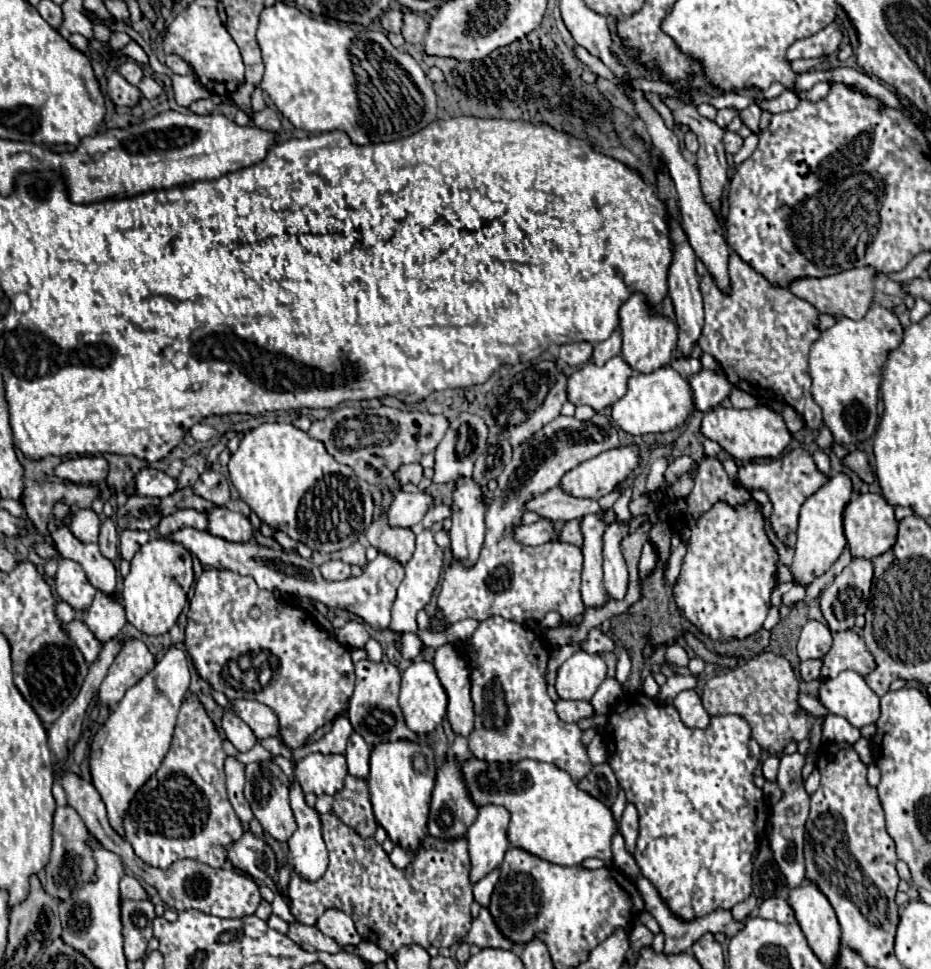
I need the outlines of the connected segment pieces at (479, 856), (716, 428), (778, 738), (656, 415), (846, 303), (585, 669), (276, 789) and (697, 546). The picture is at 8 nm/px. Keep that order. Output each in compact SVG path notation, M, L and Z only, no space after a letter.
M491 804L479 808L477 820L467 832L467 844L471 856L471 872L469 872L471 884L475 884L485 874L501 866L503 854L509 848L507 824L509 824L509 812L503 806Z
M717 406L705 412L701 422L701 434L709 440L715 440L727 454L735 460L753 460L753 458L777 458L791 442L791 434L785 426L781 414L767 406L755 406L751 410L723 408Z
M763 652L737 670L713 676L705 684L701 698L709 716L737 714L745 718L759 746L771 754L781 754L791 740L795 742L805 740L815 722L815 716L805 712L797 704L797 694L799 694L799 682L793 674L789 660L785 660L783 656L775 656L773 652Z
M665 366L649 374L633 374L627 382L627 394L611 406L613 422L627 434L643 436L667 432L685 422L693 408L693 392L687 380L679 376L673 368Z
M865 266L865 268L851 268L851 270L845 270L841 274L835 274L835 276L827 276L827 278L801 278L801 280L795 280L789 290L807 300L809 304L813 304L821 314L831 314L835 318L839 316L847 316L851 320L859 320L867 314L867 310L871 308L873 304L873 298L875 298L875 270L871 266Z
M577 650L557 668L555 688L563 700L591 700L607 676L601 656Z
M271 760L247 764L245 776L247 776L245 798L247 798L247 802L251 804L253 816L259 820L259 824L263 826L263 830L265 830L271 838L275 838L275 840L279 840L279 842L287 842L289 836L297 830L293 810L289 808L289 778L287 778L287 776L283 774L283 770L281 770L275 762L271 762Z
M749 500L741 506L717 502L711 506L711 510L703 512L693 526L683 520L673 522L673 532L679 534L681 542L687 546L679 578L673 586L673 600L681 616L715 642L729 642L733 638L743 640L745 636L751 636L753 632L761 630L763 620L767 618L771 608L771 592L777 584L779 566L779 552L767 536L761 504L755 500Z

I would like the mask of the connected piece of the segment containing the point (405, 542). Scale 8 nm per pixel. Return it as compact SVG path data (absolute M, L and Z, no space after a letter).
M381 514L371 528L365 532L365 538L379 552L397 560L399 564L407 564L415 552L415 534L409 528L391 528L387 524L385 514Z

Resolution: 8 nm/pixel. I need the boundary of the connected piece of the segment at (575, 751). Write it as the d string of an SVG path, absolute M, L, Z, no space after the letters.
M501 616L487 618L469 638L471 648L475 650L473 658L473 674L471 674L471 696L475 704L475 726L469 734L469 750L475 758L485 762L519 762L525 758L537 762L551 762L563 770L567 770L575 784L579 784L593 768L587 758L587 748L581 742L583 732L577 724L563 722L555 712L555 702L547 694L545 670L549 660L549 650L541 642L541 638L525 628L523 624L505 620Z

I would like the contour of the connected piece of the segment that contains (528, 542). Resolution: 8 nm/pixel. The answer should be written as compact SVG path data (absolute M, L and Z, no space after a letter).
M539 520L529 526L519 526L515 532L515 540L525 546L539 546L539 544L551 542L555 534L557 532L553 530L553 524L549 520Z

